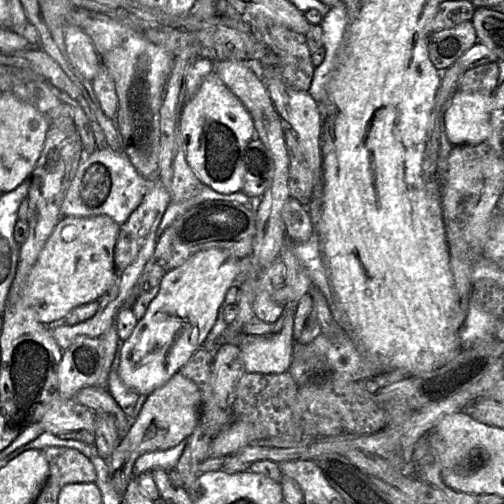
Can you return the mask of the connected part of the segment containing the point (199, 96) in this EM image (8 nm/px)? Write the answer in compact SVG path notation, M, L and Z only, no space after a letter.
M213 72L205 77L195 95L184 104L179 130L187 163L202 184L224 194L242 190L245 175L243 155L249 142L256 138L256 131L253 120L242 102Z

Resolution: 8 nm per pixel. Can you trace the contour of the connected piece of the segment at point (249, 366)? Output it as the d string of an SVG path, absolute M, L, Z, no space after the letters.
M281 333L271 334L261 337L254 337L251 342L241 346L242 358L246 372L261 374L278 374L286 372L293 357L294 341L285 340Z

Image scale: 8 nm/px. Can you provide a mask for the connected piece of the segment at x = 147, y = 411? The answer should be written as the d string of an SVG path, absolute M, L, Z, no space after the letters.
M180 371L148 396L130 432L120 440L107 461L112 486L121 498L127 492L137 458L151 451L169 449L189 438L199 423L200 408L201 393L198 386L194 381L184 377Z

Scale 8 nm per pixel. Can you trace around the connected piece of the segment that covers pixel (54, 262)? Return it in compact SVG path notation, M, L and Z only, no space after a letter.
M107 215L63 216L42 248L25 289L25 301L43 324L63 322L75 307L97 301L115 277L114 249L120 226Z

